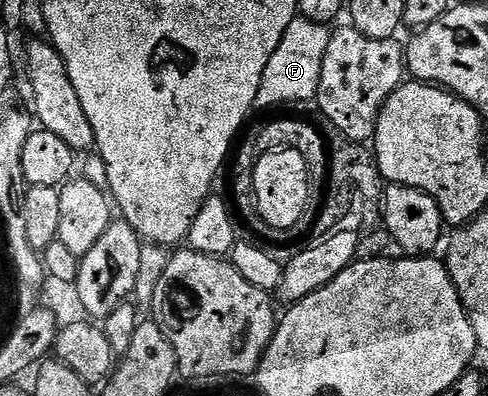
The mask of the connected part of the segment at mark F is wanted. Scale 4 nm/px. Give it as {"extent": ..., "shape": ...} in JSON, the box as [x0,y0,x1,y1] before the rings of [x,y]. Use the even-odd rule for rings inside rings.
{"extent":[256,18,331,108],"shape":[[[295,18],[284,30],[276,54],[264,66],[264,78],[260,78],[260,90],[256,94],[256,105],[261,108],[274,108],[277,104],[294,104],[297,100],[313,101],[320,86],[320,66],[324,66],[324,50],[328,50],[331,29],[315,20]]]}

